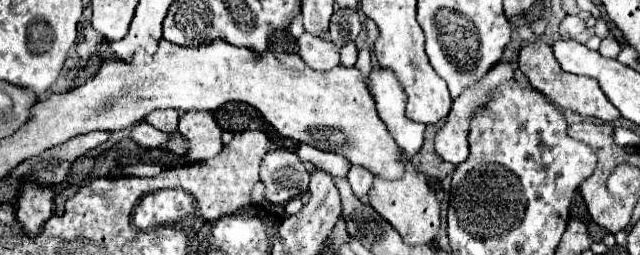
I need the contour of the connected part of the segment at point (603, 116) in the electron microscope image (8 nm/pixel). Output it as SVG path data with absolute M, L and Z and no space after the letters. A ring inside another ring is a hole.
M531 42L527 46L521 48L519 52L519 70L527 76L529 84L541 92L543 96L547 96L553 104L561 106L561 108L569 108L581 116L593 116L599 118L603 122L613 122L617 118L621 118L619 110L607 100L607 96L603 94L603 90L599 88L599 84L587 76L575 76L569 72L563 72L559 68L559 64L555 62L553 50L549 48L549 44L543 42Z

